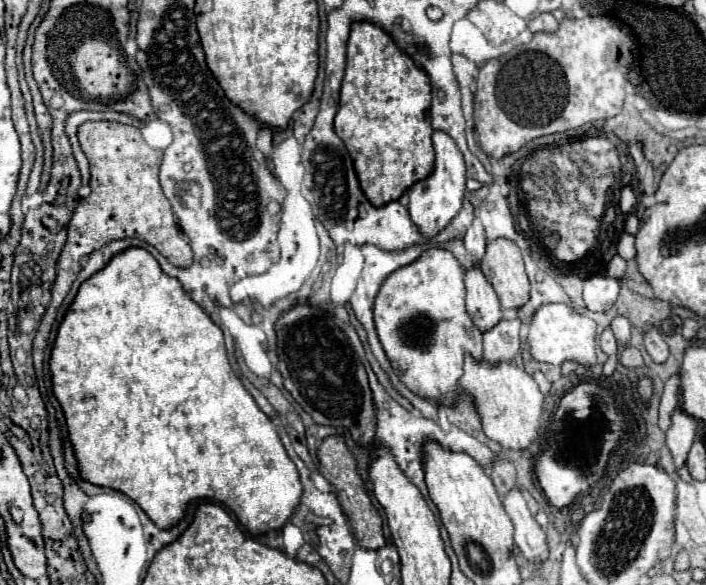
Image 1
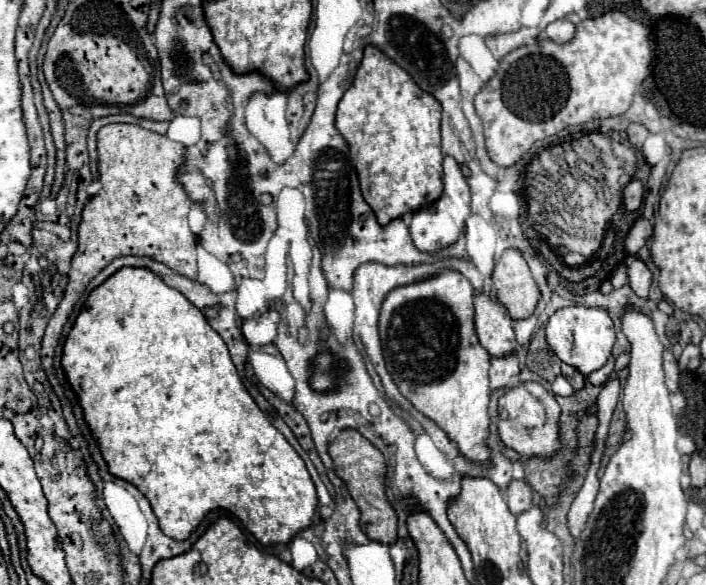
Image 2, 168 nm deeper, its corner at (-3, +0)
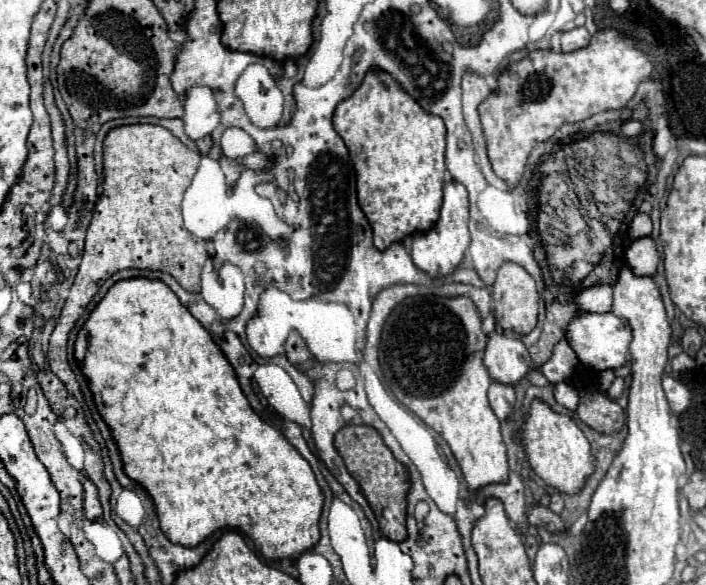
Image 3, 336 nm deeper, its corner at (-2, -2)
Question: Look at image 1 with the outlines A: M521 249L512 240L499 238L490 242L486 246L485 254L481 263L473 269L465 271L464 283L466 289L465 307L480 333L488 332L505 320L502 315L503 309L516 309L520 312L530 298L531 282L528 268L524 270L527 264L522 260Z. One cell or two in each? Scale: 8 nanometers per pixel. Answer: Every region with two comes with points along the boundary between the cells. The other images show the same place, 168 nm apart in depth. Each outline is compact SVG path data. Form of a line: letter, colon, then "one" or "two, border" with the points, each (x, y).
A: two, border (478, 266), (491, 287), (503, 308)

